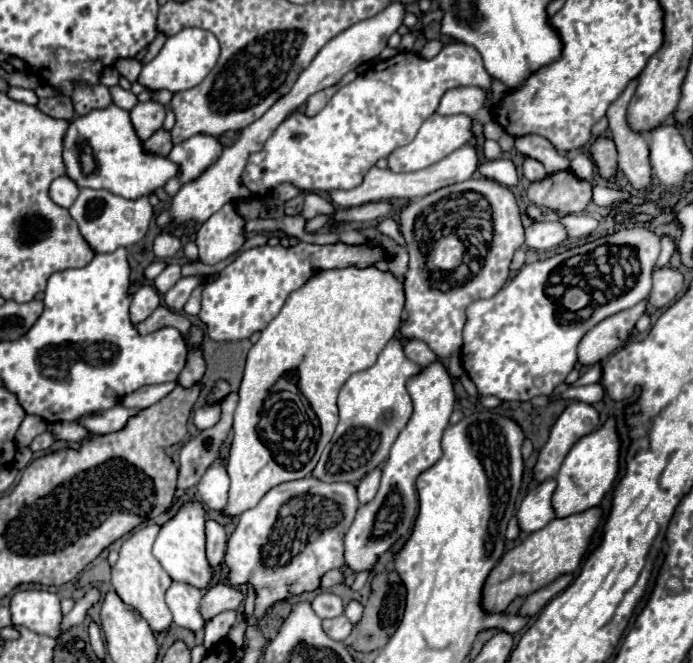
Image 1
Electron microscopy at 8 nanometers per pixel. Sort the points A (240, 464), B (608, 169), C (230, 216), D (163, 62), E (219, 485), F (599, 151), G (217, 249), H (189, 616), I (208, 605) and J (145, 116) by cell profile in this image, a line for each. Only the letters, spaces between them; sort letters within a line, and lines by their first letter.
A
B F
C G
D
E
H
I
J

